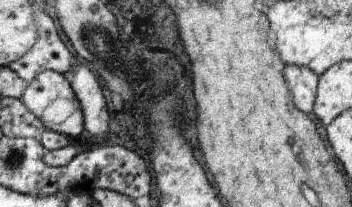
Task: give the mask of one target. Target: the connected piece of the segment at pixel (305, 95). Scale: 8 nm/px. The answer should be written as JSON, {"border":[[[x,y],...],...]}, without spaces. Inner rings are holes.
{"border":[[[294,65],[286,66],[286,78],[290,78],[290,86],[294,86],[294,102],[298,102],[306,114],[312,113],[320,76],[310,67]]]}

